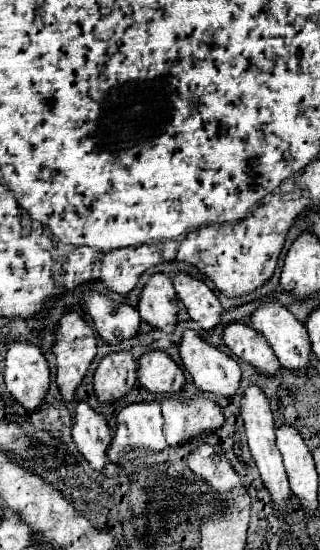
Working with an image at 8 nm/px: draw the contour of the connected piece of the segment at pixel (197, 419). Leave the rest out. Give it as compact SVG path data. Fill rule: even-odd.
M162 398L164 434L170 446L182 446L190 438L200 436L200 432L216 430L224 424L222 408L208 398Z

